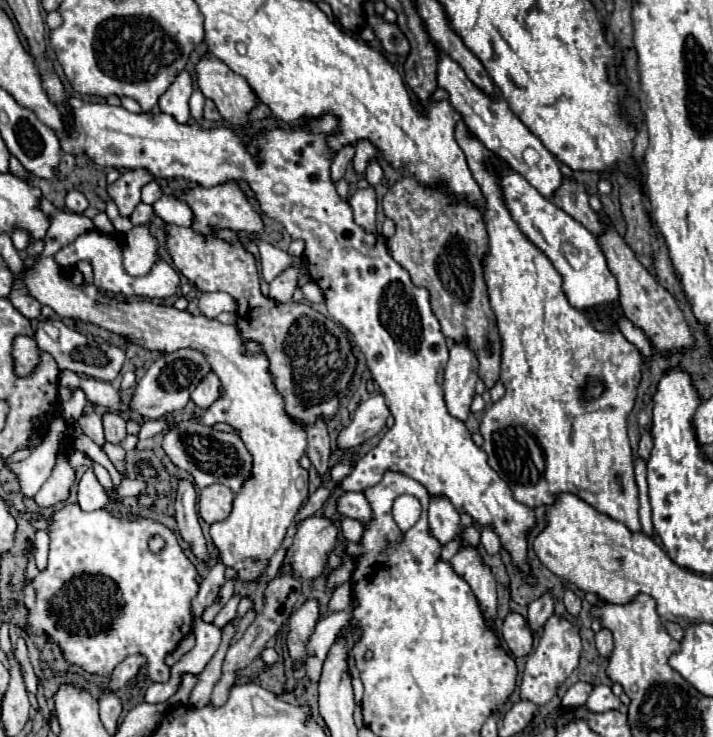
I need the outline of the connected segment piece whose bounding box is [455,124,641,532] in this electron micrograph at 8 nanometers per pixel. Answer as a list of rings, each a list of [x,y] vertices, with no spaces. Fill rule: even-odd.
[[[459,124],[457,130],[455,130],[455,140],[457,144],[461,146],[461,150],[465,152],[467,156],[467,164],[469,164],[469,170],[475,178],[475,182],[479,184],[483,196],[485,196],[485,224],[487,224],[487,234],[489,234],[489,254],[485,256],[485,282],[487,282],[487,288],[489,288],[489,300],[491,300],[491,308],[497,316],[497,326],[499,326],[499,334],[501,334],[501,340],[503,340],[503,354],[501,354],[501,382],[505,386],[505,396],[501,400],[497,400],[489,410],[485,410],[485,416],[483,416],[483,422],[481,422],[481,436],[483,436],[483,452],[489,456],[489,466],[501,476],[501,480],[511,488],[513,496],[517,498],[517,502],[525,504],[525,506],[531,506],[531,508],[537,508],[537,506],[551,506],[559,494],[577,494],[581,500],[585,500],[587,504],[591,504],[595,510],[611,516],[613,520],[617,522],[623,522],[631,532],[639,532],[641,530],[641,524],[639,524],[639,498],[637,498],[637,484],[635,484],[634,465],[631,462],[631,448],[629,448],[629,438],[627,438],[627,416],[629,412],[633,410],[633,404],[635,404],[635,396],[637,396],[637,386],[641,382],[641,356],[639,352],[635,350],[633,344],[629,344],[621,332],[613,330],[613,332],[597,332],[587,316],[579,310],[575,310],[565,294],[561,292],[561,276],[559,272],[553,268],[553,264],[549,262],[549,258],[537,248],[533,246],[525,236],[523,232],[517,228],[517,224],[513,222],[509,210],[505,208],[505,202],[503,202],[503,196],[501,196],[501,190],[499,190],[499,184],[497,184],[497,178],[493,172],[489,172],[485,166],[483,166],[483,160],[493,156],[491,152],[485,150],[485,146],[475,140],[475,136],[469,134],[467,126],[465,124]],[[589,386],[601,386],[603,392],[601,396],[597,398],[589,398],[587,392],[589,392]]]

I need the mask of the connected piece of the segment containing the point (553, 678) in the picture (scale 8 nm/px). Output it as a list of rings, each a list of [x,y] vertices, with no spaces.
[[[551,616],[543,628],[543,636],[541,636],[537,648],[527,656],[521,686],[519,686],[519,696],[525,700],[531,700],[537,706],[547,704],[553,698],[557,686],[577,668],[579,654],[581,654],[579,626],[569,620]]]

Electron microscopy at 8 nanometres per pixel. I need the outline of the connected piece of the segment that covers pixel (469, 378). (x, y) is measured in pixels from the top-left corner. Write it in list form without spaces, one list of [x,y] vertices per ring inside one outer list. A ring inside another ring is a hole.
[[[455,344],[449,350],[449,362],[443,380],[445,404],[449,414],[461,422],[465,422],[469,416],[469,406],[473,402],[477,382],[477,366],[477,358],[467,348],[467,344]]]

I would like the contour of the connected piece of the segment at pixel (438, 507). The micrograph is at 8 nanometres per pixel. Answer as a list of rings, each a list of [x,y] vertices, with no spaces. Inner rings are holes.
[[[431,498],[429,532],[441,546],[447,546],[451,540],[459,540],[459,514],[447,498]]]

